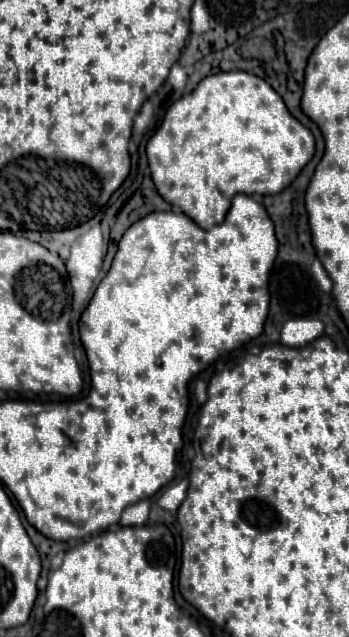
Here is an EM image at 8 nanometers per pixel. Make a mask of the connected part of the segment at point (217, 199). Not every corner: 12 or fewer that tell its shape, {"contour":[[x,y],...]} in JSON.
{"contour":[[203,78],[147,142],[203,230],[283,192],[313,134],[267,82]]}

